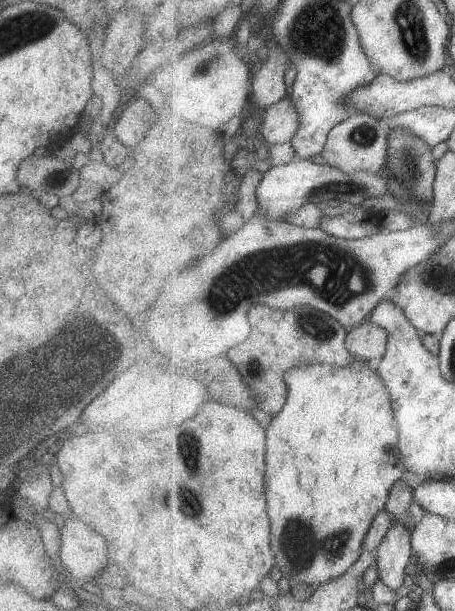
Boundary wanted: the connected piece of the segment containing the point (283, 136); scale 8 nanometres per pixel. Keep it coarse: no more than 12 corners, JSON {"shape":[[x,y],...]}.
{"shape":[[289,95],[266,109],[268,145],[290,144],[301,113]]}

